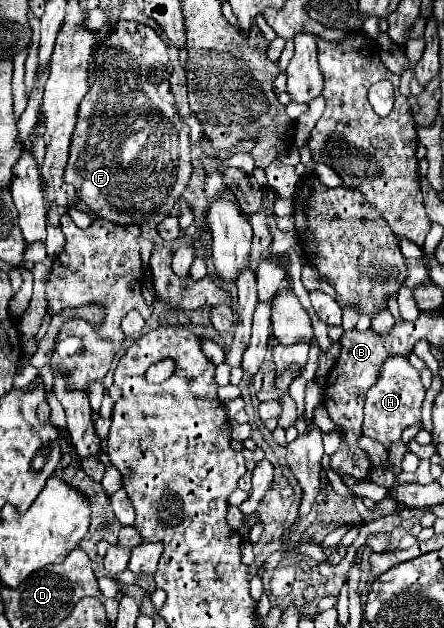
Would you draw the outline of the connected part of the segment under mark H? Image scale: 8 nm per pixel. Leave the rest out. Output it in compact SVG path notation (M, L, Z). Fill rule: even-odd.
M395 354L385 358L379 370L377 382L367 390L365 394L365 422L363 422L363 434L371 440L383 444L387 450L391 450L393 444L401 440L401 432L409 426L415 426L421 422L421 404L425 400L425 386L421 384L419 370L415 370L407 356Z

